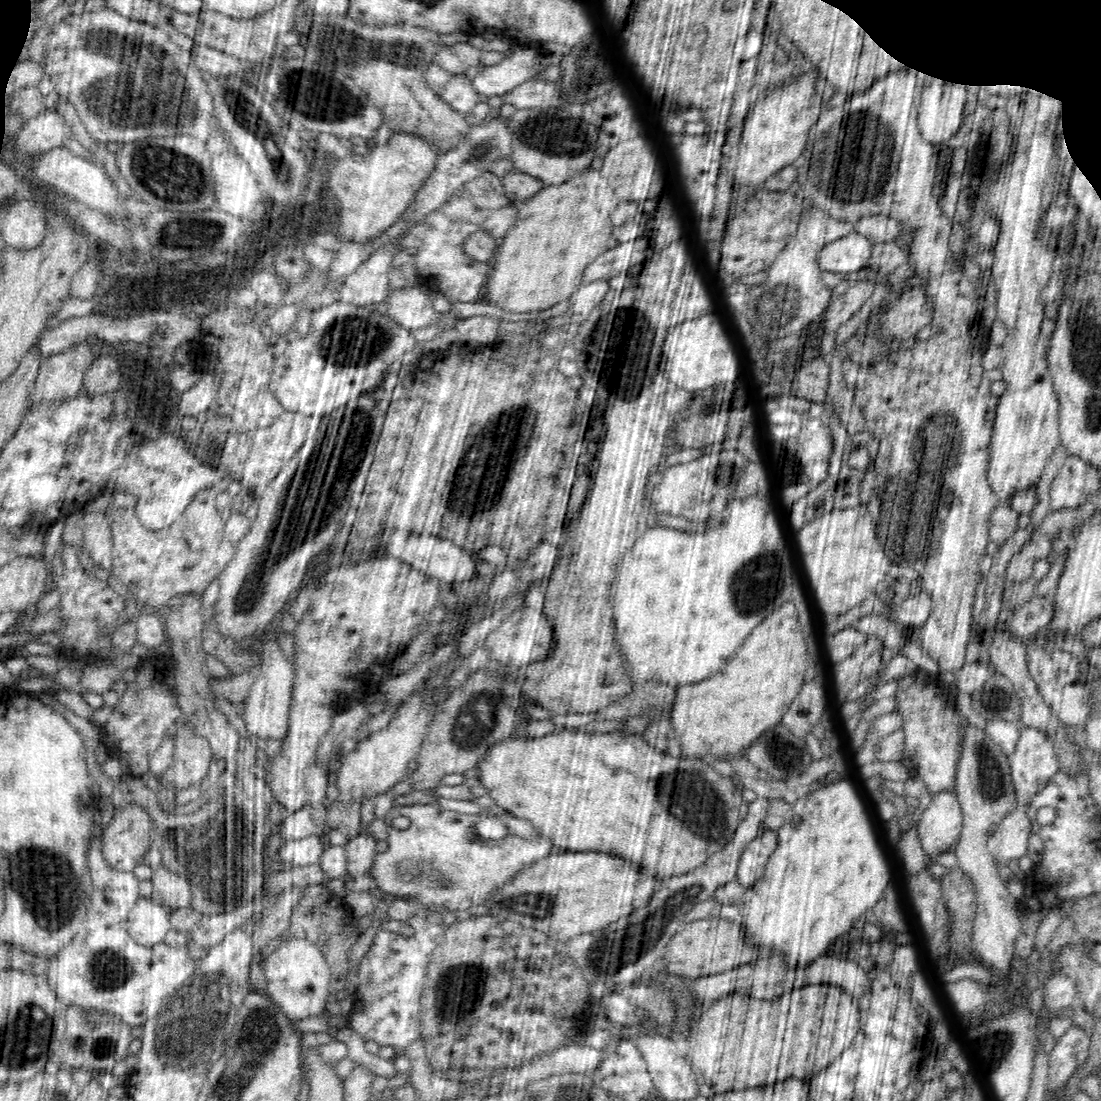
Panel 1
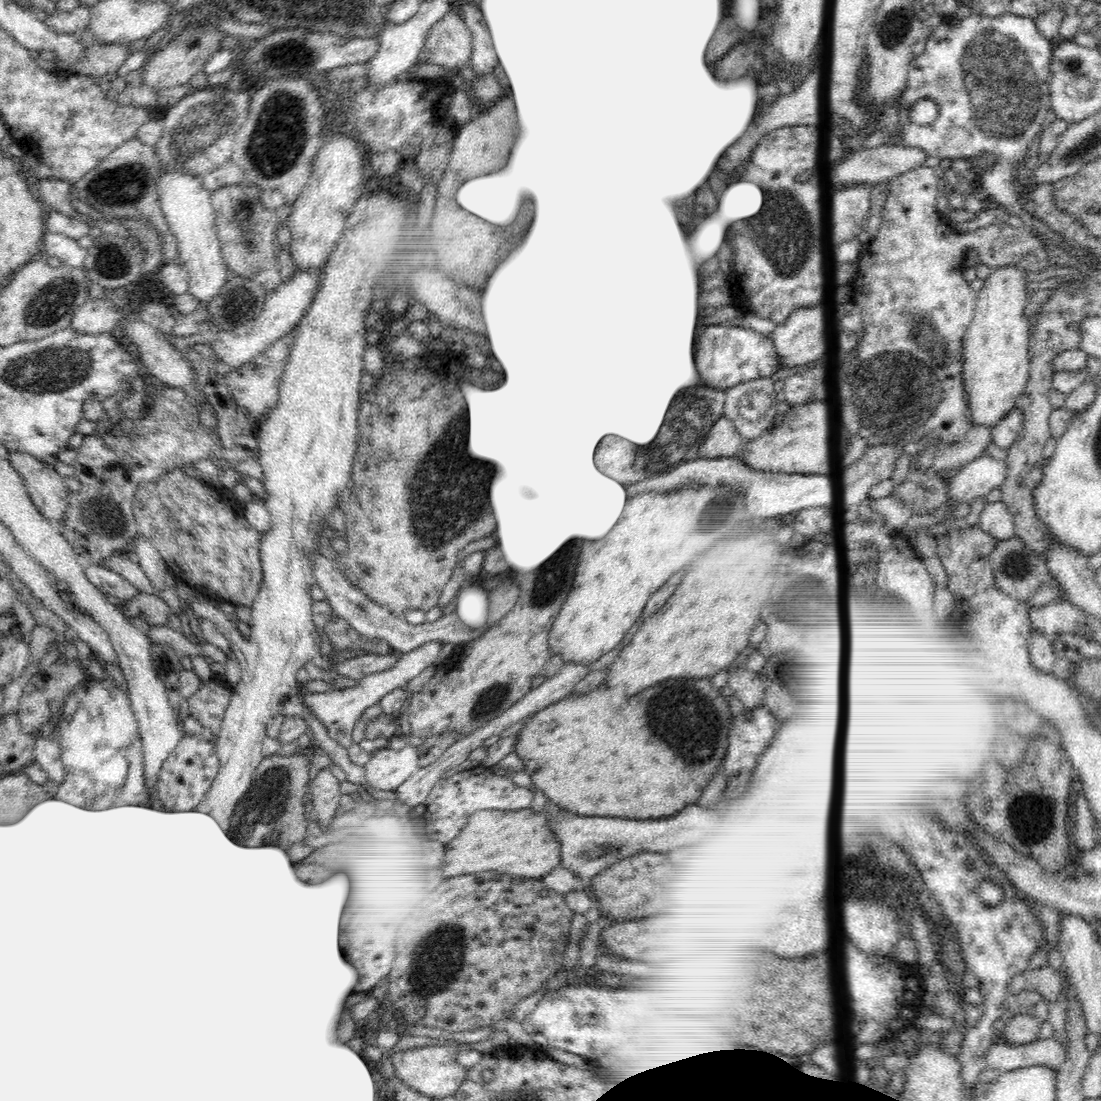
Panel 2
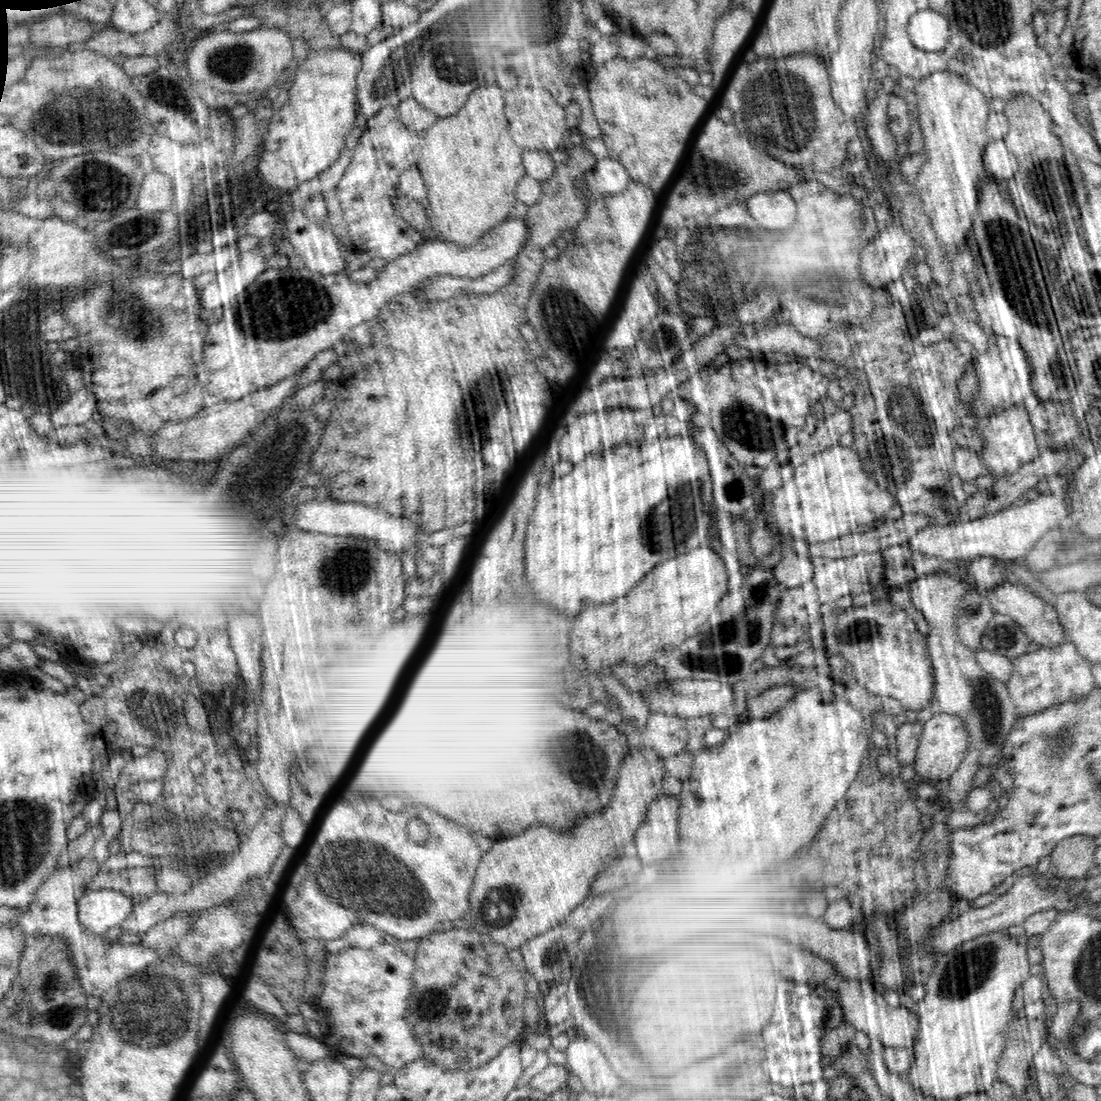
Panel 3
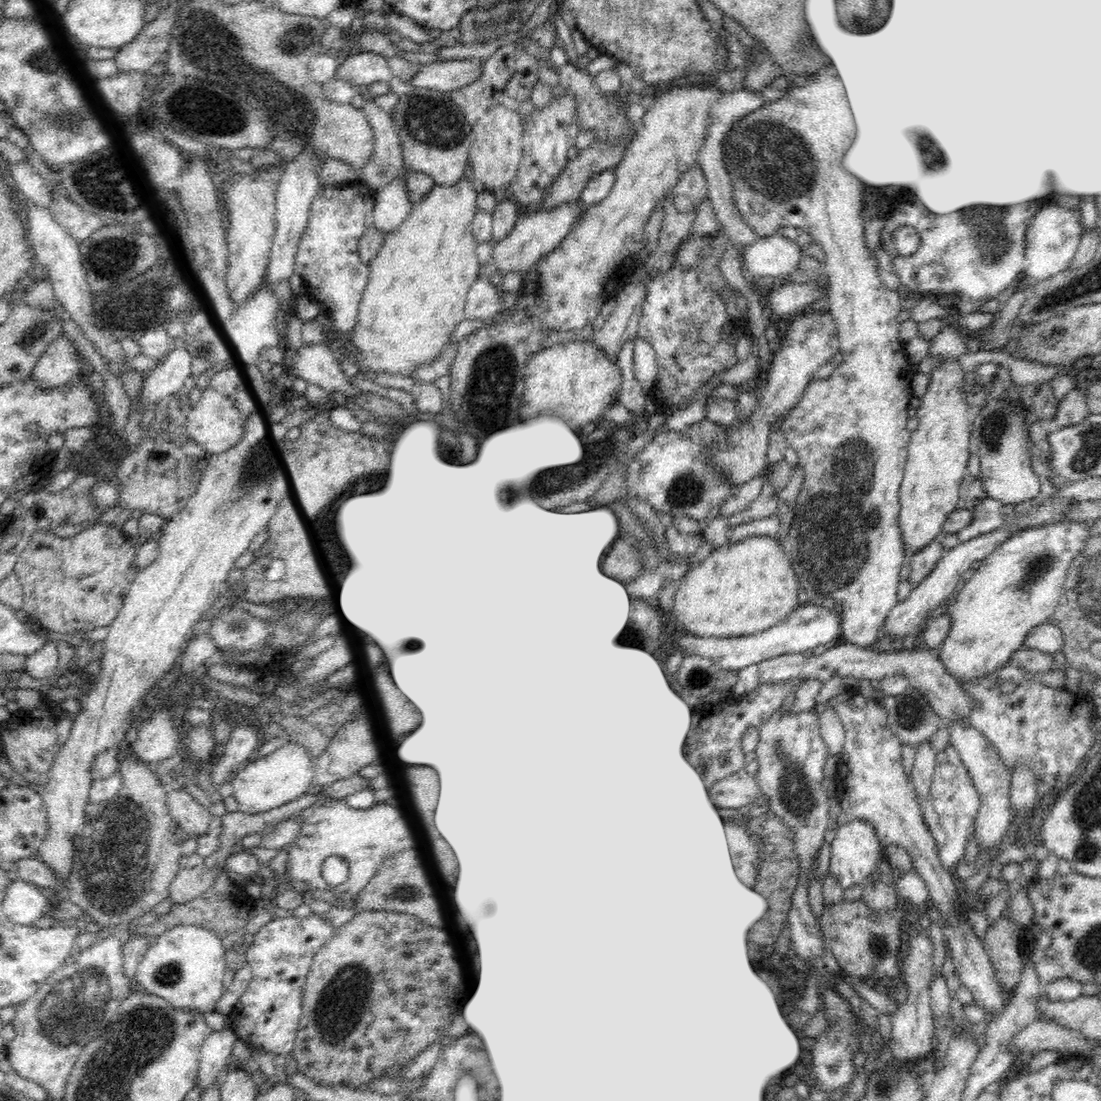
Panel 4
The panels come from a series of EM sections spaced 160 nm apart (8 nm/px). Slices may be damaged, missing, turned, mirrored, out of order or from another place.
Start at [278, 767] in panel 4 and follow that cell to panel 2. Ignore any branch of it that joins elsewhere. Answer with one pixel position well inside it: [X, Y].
[388, 769]

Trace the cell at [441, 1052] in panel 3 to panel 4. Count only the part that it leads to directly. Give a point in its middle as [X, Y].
[381, 989]

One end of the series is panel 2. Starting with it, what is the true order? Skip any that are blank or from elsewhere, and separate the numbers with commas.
2, 4, 1, 3

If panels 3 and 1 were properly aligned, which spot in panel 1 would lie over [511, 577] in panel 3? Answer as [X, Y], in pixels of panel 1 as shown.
[615, 631]

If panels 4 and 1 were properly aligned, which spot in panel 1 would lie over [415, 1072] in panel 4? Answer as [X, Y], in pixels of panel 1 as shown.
[543, 1087]

